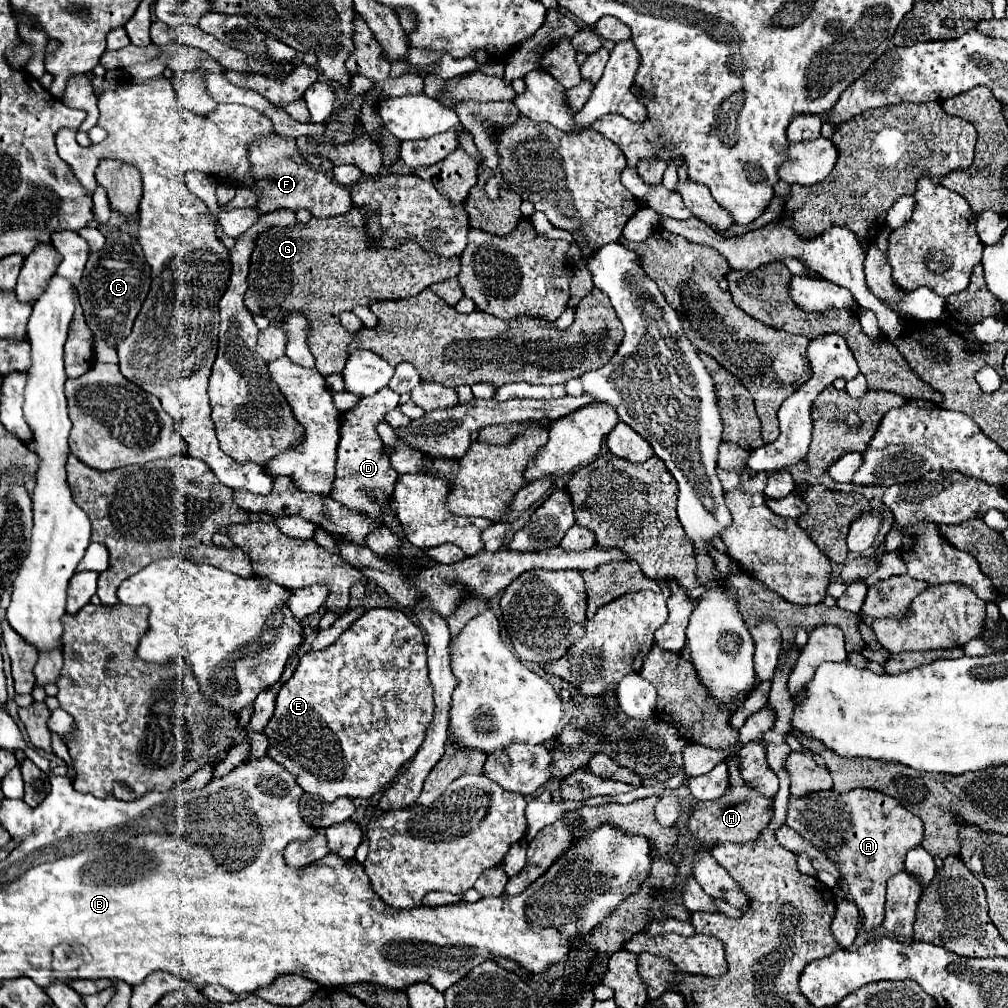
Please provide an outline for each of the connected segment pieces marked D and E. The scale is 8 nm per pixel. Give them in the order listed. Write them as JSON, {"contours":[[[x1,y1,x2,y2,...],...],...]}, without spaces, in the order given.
{"contours":[[[381,389,371,397,363,397,355,409,343,413,341,417,341,441,337,449,337,477,333,483,333,499,343,503,345,507,353,507,359,511,367,511,375,517,379,513,379,505,373,501,371,491,381,489,385,493,393,493,397,471,389,463,389,455,383,453,383,441,379,439,375,425,385,419,385,413,399,405,399,395,391,389]],[[371,609,367,613,363,613,333,645,329,645,327,649,321,651,309,651,307,655,301,657,299,667,295,669,293,677,281,687,281,691,277,693,277,705,275,705,275,713,269,719,269,723,265,725,263,733,269,739,269,749,267,755,283,765,297,781,297,785,311,795,319,795,323,801,333,803,337,797,371,797,375,795,383,785,391,783,399,769,419,751,423,739,425,739,425,731,429,729,433,721,433,685,427,677,427,653,425,653,425,641,423,641,423,631,399,609]]]}

